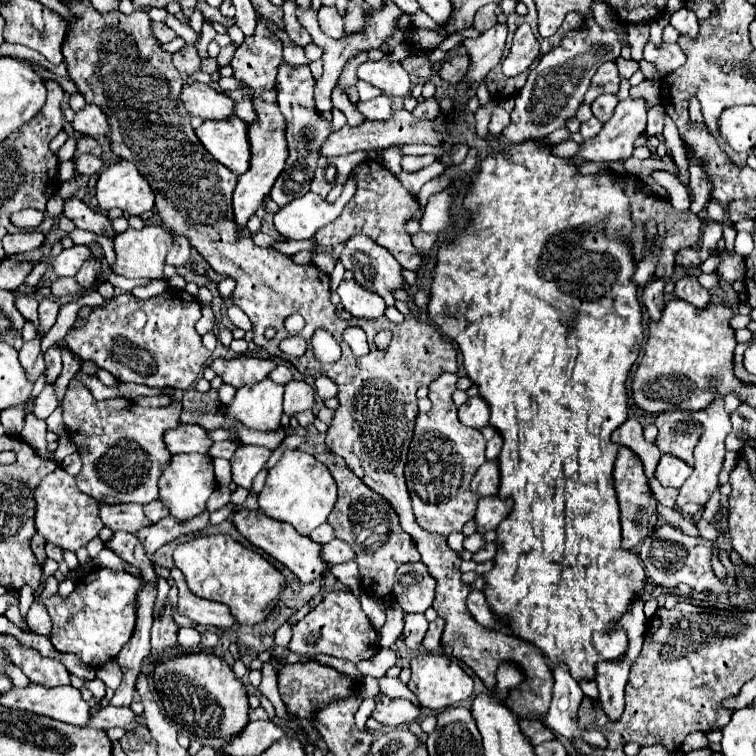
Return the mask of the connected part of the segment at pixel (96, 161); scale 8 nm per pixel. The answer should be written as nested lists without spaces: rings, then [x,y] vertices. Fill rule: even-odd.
[[[84,154],[84,156],[76,158],[74,162],[76,162],[76,170],[80,174],[88,174],[88,176],[98,174],[102,170],[102,166],[104,166],[104,160],[100,156],[90,156],[90,154]]]

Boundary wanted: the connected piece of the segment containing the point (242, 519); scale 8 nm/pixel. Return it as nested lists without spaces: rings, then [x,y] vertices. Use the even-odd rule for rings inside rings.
[[[236,510],[234,524],[244,538],[248,538],[256,548],[264,550],[266,554],[270,554],[272,558],[282,562],[286,568],[290,568],[302,582],[314,582],[328,574],[330,566],[322,558],[322,546],[318,542],[314,542],[312,538],[296,532],[296,528],[292,524],[278,522],[270,516],[266,516],[264,512],[250,512],[250,510],[240,510],[240,512]]]

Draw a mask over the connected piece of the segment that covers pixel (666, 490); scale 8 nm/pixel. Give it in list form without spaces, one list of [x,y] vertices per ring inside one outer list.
[[[657,479],[648,480],[652,494],[656,501],[666,507],[672,508],[676,505],[678,490],[670,487],[663,487]]]

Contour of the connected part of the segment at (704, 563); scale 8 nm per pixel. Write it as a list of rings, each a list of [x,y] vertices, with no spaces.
[[[662,524],[658,526],[652,536],[648,536],[648,540],[644,540],[640,544],[640,558],[642,564],[646,568],[646,574],[654,580],[654,584],[658,586],[666,586],[666,588],[676,588],[678,582],[692,586],[696,592],[712,592],[712,594],[728,594],[730,588],[734,588],[738,584],[736,578],[736,566],[732,564],[728,552],[718,550],[718,558],[726,568],[726,576],[718,578],[714,574],[712,568],[712,548],[714,542],[706,540],[706,538],[692,538],[686,536],[682,530],[670,526],[670,524]]]

